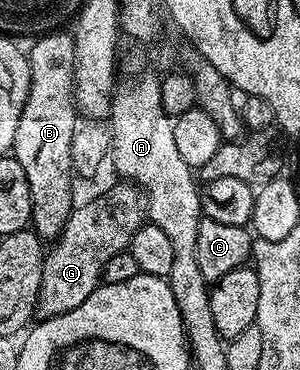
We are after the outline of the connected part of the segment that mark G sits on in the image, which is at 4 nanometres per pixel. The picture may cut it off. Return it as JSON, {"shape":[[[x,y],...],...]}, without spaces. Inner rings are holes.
{"shape":[[[118,181],[111,191],[90,199],[87,203],[79,202],[68,217],[68,225],[53,240],[54,247],[45,252],[40,277],[40,293],[36,315],[39,320],[51,319],[68,309],[84,302],[103,282],[104,265],[116,253],[127,250],[130,238],[144,222],[144,196],[129,181]]]}

